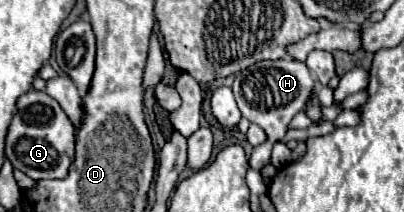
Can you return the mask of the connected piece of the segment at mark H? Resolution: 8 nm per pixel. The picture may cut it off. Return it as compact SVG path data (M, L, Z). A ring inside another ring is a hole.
M263 60L235 74L233 94L241 114L249 122L261 126L271 142L279 142L285 138L293 116L299 110L305 110L305 106L311 102L311 96L315 96L315 80L301 60Z

